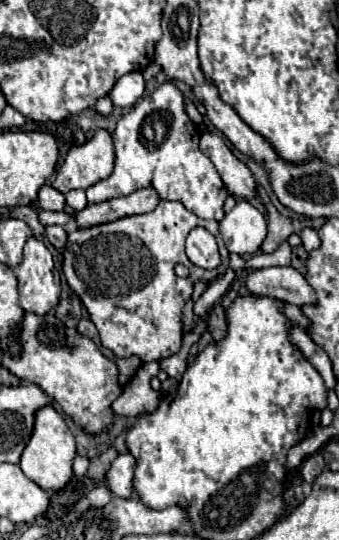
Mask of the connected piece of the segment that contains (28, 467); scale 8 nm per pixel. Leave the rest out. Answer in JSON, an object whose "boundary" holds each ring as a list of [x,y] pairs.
{"boundary":[[[45,405],[45,407],[37,409],[31,439],[29,439],[27,447],[23,449],[23,455],[21,455],[21,461],[19,461],[21,471],[31,481],[35,481],[41,489],[59,491],[71,479],[73,459],[75,459],[75,437],[71,435],[63,415],[51,405]]]}

